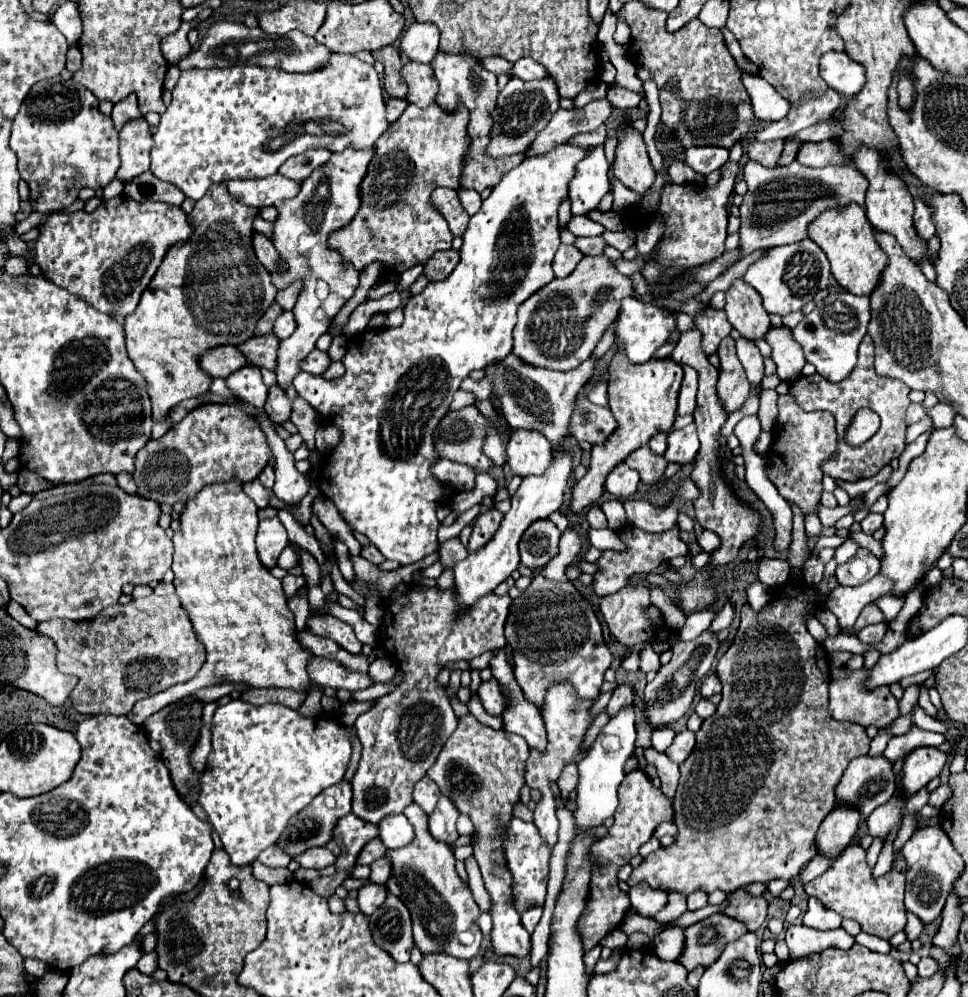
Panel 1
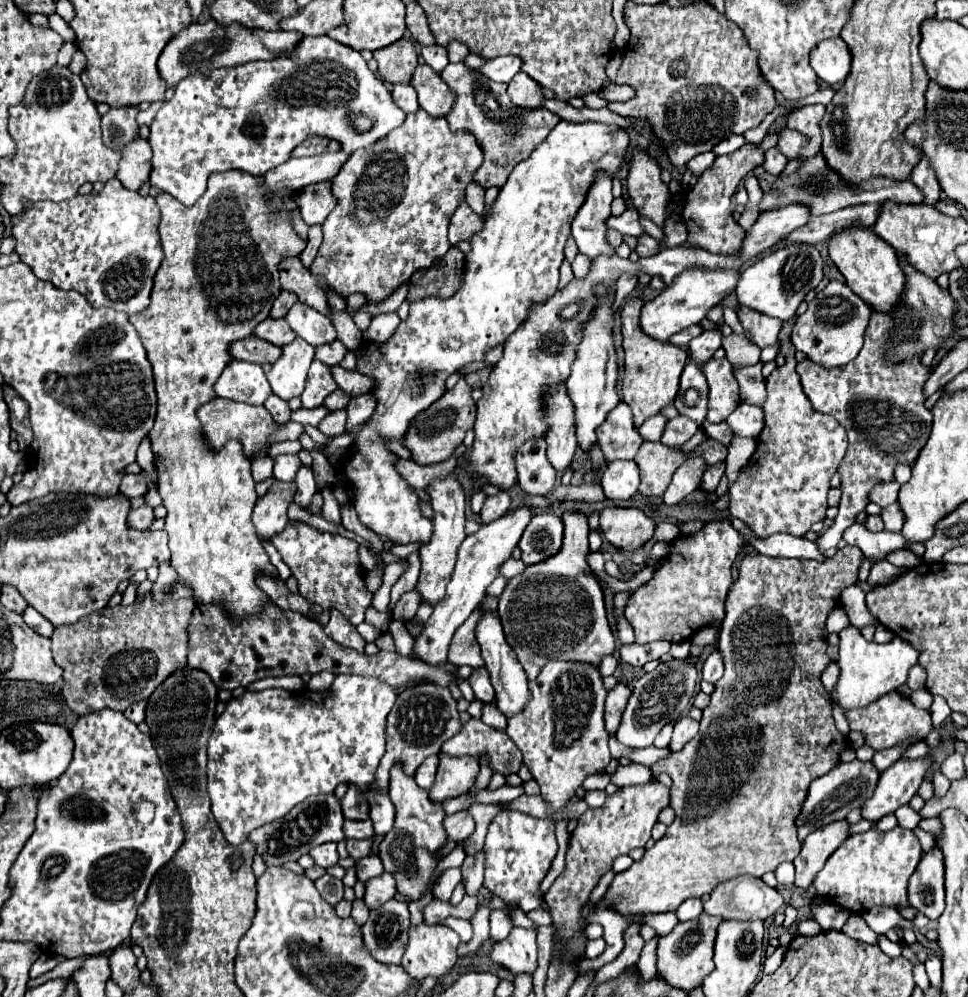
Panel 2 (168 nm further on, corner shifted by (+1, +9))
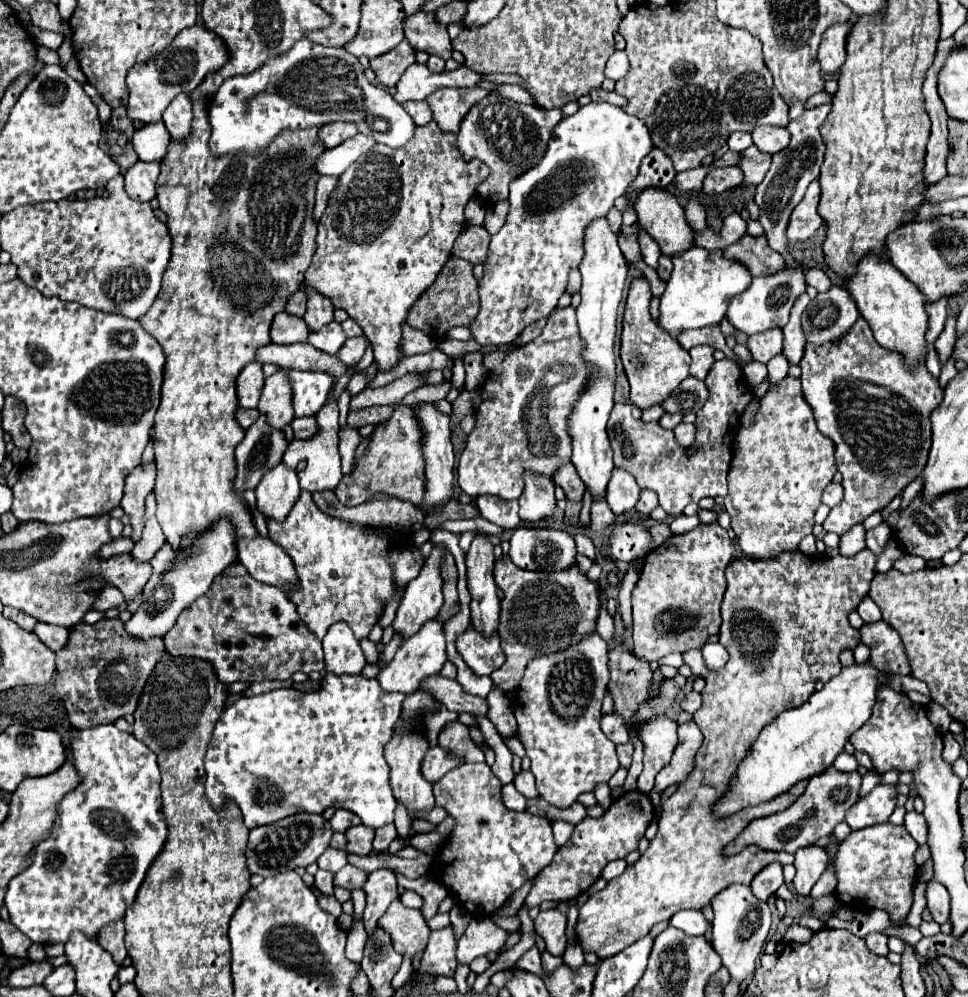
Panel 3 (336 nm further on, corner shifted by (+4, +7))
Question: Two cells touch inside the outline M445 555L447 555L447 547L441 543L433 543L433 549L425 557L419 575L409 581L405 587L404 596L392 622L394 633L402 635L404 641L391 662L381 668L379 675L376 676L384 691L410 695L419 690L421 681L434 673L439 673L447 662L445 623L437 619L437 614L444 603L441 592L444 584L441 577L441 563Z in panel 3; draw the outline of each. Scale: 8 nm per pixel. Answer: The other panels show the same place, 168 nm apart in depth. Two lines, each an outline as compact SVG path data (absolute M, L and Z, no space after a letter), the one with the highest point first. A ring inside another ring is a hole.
M433 543L433 549L427 557L425 557L419 575L409 581L405 587L404 596L401 604L396 611L395 620L392 622L394 633L402 635L403 640L408 639L415 632L421 629L421 626L436 617L441 607L443 607L444 596L441 592L443 587L443 577L441 577L441 563L447 555L447 547L441 543Z
M436 617L426 621L419 631L405 639L395 652L391 662L381 668L376 676L384 691L404 693L410 695L419 690L421 681L434 673L439 673L447 662L447 651L445 643L445 623Z

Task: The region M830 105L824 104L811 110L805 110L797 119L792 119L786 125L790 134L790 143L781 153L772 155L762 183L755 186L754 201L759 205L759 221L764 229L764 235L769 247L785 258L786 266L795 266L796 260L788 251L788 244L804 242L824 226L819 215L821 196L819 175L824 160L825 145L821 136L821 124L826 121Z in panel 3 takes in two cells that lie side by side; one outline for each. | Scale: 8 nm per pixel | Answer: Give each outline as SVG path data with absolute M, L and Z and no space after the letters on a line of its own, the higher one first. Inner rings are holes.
M824 104L809 111L805 110L797 119L789 121L789 124L786 125L791 137L789 146L781 153L772 155L770 169L768 169L762 183L755 186L754 201L759 205L759 221L764 229L764 235L769 247L785 258L786 266L797 264L788 251L786 227L792 210L805 196L807 186L819 178L826 148L820 128L821 124L826 121L828 112L830 112L830 105Z
M815 180L807 186L805 196L791 212L786 227L788 244L807 241L824 226L818 210L820 196L820 183L819 180Z

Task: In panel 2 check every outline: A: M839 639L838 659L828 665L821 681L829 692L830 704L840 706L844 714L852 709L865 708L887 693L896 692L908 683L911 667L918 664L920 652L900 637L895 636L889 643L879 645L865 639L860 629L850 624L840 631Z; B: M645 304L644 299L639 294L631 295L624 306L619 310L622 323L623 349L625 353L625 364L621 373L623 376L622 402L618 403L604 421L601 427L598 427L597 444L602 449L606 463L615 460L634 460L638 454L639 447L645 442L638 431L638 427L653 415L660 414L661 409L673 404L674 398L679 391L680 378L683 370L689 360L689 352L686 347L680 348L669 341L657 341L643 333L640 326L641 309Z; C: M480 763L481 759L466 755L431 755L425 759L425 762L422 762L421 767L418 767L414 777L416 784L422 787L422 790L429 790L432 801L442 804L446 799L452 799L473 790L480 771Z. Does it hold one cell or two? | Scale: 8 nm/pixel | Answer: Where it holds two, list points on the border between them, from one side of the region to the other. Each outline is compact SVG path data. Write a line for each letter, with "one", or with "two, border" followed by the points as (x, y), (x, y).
A: two, border (837, 661), (839, 675), (830, 692)
B: two, border (622, 401), (632, 411), (633, 422), (637, 428)
C: two, border (439, 754), (437, 771), (429, 789)

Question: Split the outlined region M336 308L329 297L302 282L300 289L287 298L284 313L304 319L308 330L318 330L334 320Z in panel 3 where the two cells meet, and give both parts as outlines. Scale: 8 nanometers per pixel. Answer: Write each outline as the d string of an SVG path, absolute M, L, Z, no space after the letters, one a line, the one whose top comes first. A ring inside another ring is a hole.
M302 282L300 288L306 294L306 310L302 319L307 323L308 330L318 330L331 323L336 310L331 299L307 286L305 282Z
M301 288L292 293L287 298L286 305L284 306L284 313L289 313L291 316L303 318L306 310L306 294Z

